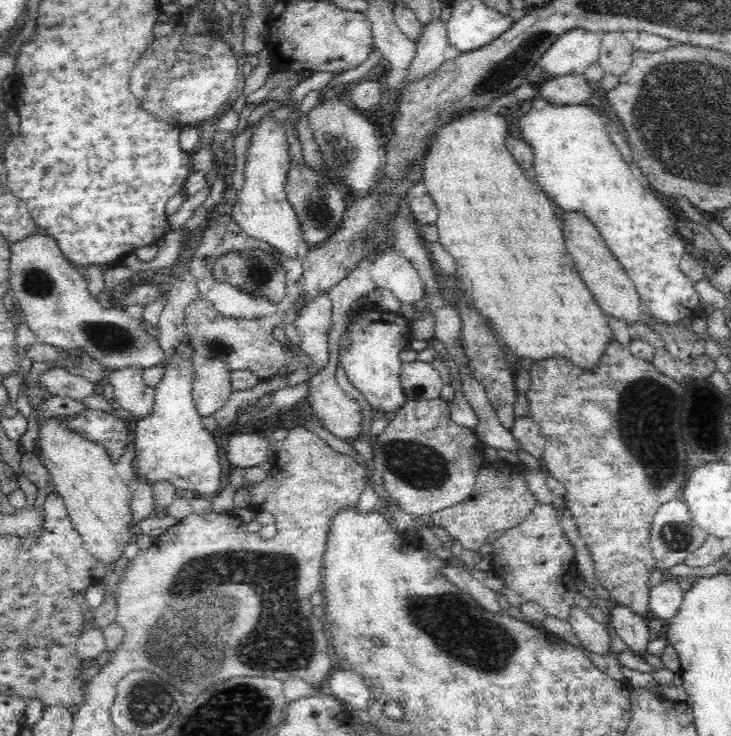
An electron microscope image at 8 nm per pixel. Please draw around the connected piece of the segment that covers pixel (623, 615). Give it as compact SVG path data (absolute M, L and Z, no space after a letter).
M613 605L609 615L612 627L620 639L627 644L628 649L640 656L646 653L646 645L651 636L645 622L646 618L640 617L626 605Z

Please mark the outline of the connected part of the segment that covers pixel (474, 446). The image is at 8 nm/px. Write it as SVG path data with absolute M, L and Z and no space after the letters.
M440 397L434 400L404 401L396 411L396 416L388 421L384 431L371 445L373 468L382 474L383 495L413 517L428 518L443 508L462 502L470 496L478 473L483 471L482 443L474 430L452 422L449 403Z

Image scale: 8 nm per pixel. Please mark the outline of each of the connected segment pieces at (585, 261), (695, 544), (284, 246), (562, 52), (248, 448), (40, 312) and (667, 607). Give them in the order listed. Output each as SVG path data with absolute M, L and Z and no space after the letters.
M565 211L562 232L575 269L582 277L588 290L593 294L601 311L608 316L618 318L618 320L624 320L628 324L635 324L641 320L645 310L640 295L637 293L632 279L608 248L598 229L581 213L566 213Z
M680 498L669 500L658 507L650 529L650 546L655 559L655 569L660 571L682 564L688 554L692 554L707 537L706 531L692 522L687 504Z
M267 113L260 119L260 125L255 128L250 138L244 169L245 181L241 191L233 194L234 206L230 216L250 238L268 242L270 246L286 256L296 257L303 253L301 242L303 235L294 208L288 202L285 191L290 145L282 123L275 122L271 113Z
M575 28L561 34L554 44L541 55L537 63L544 71L546 78L556 78L568 74L584 75L586 68L599 60L601 50L601 34L586 29Z
M238 433L229 438L227 458L235 468L252 468L262 462L273 460L274 451L268 443L268 437L261 433Z
M30 234L20 242L10 242L9 286L15 296L16 309L23 310L26 322L37 340L64 349L69 353L85 352L107 372L122 370L128 366L147 369L162 365L165 353L158 336L153 337L146 331L144 324L131 317L126 309L108 306L104 301L92 297L88 291L88 281L78 267L73 266L62 254L54 238L41 234Z
M679 579L661 582L650 589L648 608L651 616L670 622L675 618L684 600L684 591L679 587Z

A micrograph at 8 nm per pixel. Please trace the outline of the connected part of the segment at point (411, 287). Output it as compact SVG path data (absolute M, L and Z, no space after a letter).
M394 248L379 255L370 267L370 276L378 288L385 288L400 301L400 315L410 320L412 304L425 298L416 267Z

